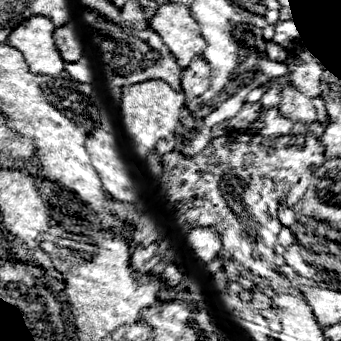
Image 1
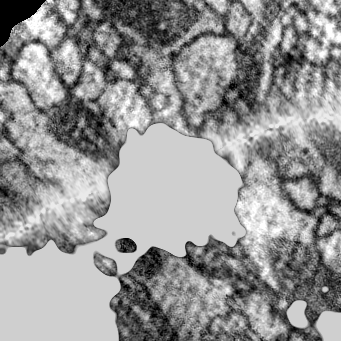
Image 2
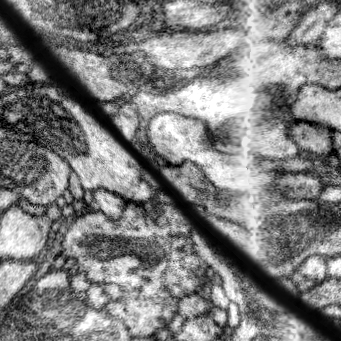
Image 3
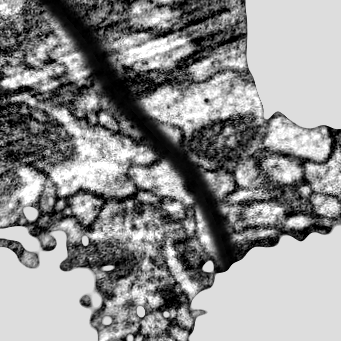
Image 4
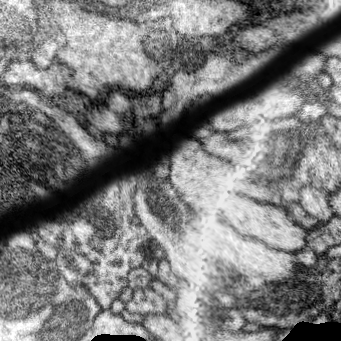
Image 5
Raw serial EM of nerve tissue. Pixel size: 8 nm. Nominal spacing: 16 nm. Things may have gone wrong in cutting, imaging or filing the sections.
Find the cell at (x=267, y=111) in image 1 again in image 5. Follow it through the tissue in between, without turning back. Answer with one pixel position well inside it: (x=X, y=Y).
(x=137, y=279)

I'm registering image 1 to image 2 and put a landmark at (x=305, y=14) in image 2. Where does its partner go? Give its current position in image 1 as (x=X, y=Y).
(x=282, y=92)

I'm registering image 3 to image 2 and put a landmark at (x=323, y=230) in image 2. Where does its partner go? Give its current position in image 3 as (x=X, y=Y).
(x=74, y=180)

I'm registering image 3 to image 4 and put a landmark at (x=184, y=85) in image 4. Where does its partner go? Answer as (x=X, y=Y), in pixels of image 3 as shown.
(x=216, y=80)

